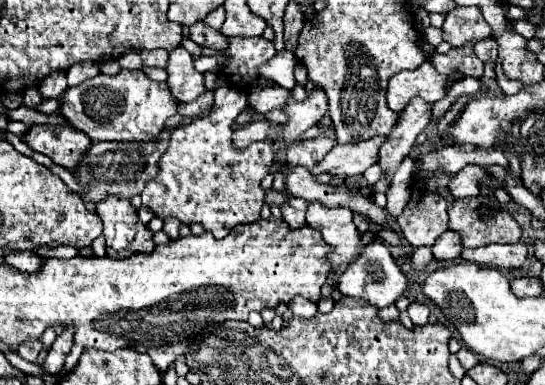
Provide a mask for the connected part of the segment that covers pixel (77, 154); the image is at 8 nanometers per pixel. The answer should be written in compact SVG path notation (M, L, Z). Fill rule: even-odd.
M31 126L23 140L35 150L49 156L57 166L75 172L81 158L91 148L91 140L71 126Z

